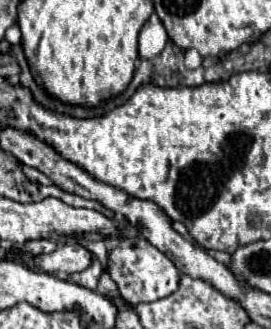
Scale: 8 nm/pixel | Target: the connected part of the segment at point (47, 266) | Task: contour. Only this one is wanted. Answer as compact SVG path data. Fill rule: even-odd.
M73 242L73 244L61 244L53 254L43 254L43 256L35 258L31 266L33 268L41 266L43 272L47 272L47 274L57 272L57 270L75 274L75 272L89 268L91 262L93 262L93 254L85 246Z

